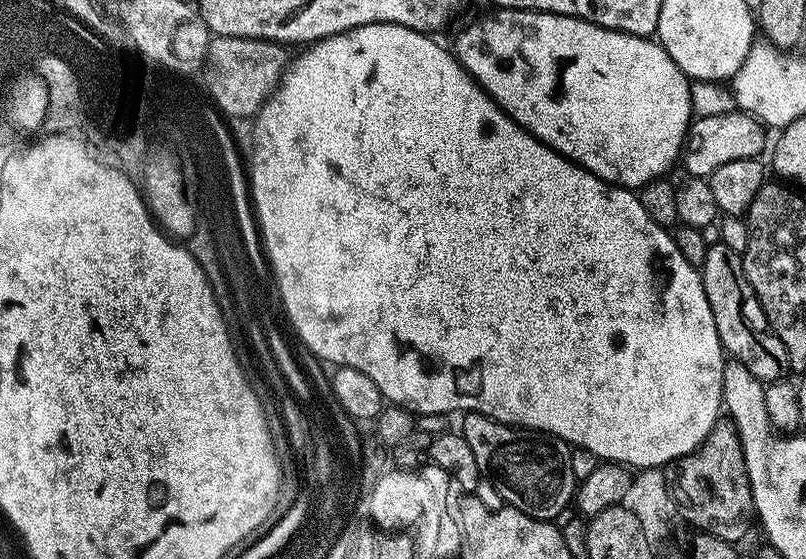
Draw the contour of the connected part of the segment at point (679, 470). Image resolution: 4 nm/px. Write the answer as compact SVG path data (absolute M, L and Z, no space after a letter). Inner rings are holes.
M721 419L712 428L696 451L675 465L676 477L671 477L671 496L679 515L693 524L692 528L709 532L720 539L739 542L754 524L752 487L744 469L744 455L736 426L731 419Z

